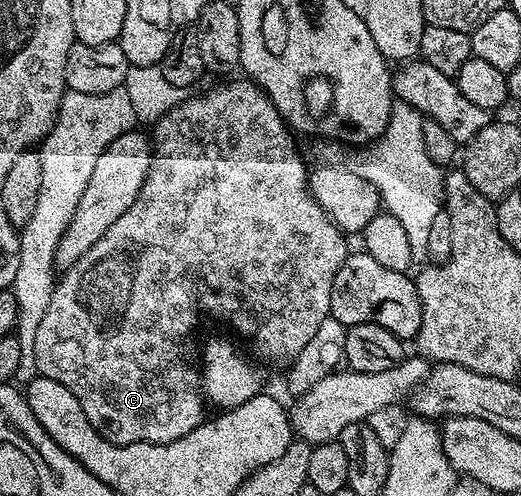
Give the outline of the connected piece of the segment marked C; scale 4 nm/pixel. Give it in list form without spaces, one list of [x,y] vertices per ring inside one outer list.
[[[241,80],[218,85],[199,97],[187,96],[183,103],[153,122],[150,170],[144,179],[144,187],[140,187],[140,195],[136,195],[132,207],[128,207],[128,211],[124,211],[124,215],[120,215],[120,219],[116,219],[116,223],[112,223],[112,227],[108,227],[108,231],[104,231],[104,235],[88,247],[88,251],[84,251],[82,258],[67,273],[61,274],[54,287],[52,303],[48,303],[48,311],[44,311],[44,319],[40,319],[40,327],[36,330],[36,367],[39,374],[56,379],[56,383],[64,383],[64,387],[76,395],[80,407],[84,407],[88,423],[96,427],[101,437],[117,445],[172,443],[202,424],[204,401],[200,396],[200,365],[196,360],[196,349],[194,353],[190,346],[194,341],[194,328],[198,325],[198,313],[227,321],[240,336],[250,340],[256,356],[266,361],[285,363],[293,362],[300,351],[304,351],[312,334],[320,328],[320,323],[330,316],[332,283],[336,279],[336,271],[340,271],[347,259],[347,238],[310,193],[308,168],[294,146],[295,134],[271,103],[270,96],[253,81]]]

